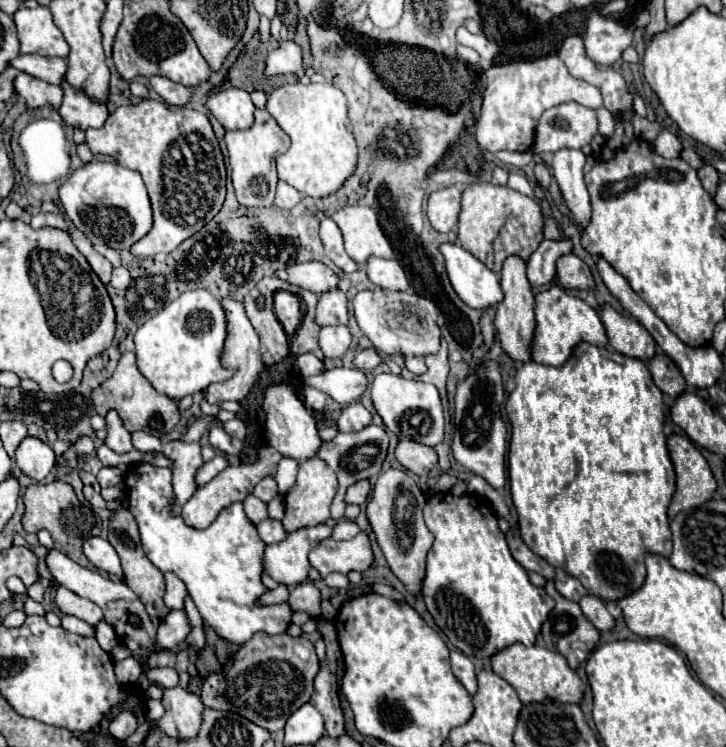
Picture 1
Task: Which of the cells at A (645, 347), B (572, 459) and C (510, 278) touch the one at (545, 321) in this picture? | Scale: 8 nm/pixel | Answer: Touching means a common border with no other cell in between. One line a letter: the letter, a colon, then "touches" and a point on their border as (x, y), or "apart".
A: touches (603, 326)
B: touches (569, 354)
C: touches (533, 329)

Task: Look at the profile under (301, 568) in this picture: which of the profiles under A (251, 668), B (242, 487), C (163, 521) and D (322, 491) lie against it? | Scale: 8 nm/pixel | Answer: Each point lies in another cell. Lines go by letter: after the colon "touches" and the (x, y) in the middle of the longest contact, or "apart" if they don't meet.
A: apart
B: apart
C: touches (262, 558)
D: touches (307, 526)

